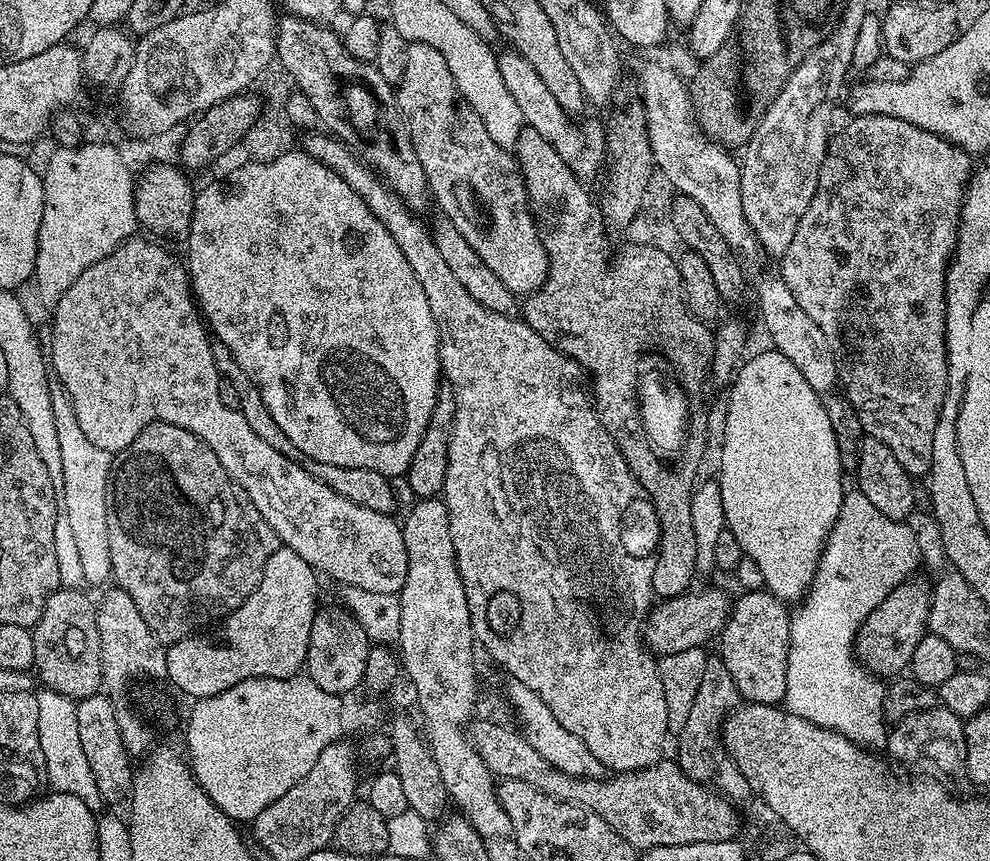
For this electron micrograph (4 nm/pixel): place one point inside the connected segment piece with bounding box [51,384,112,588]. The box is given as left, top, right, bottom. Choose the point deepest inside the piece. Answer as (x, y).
(86, 467)

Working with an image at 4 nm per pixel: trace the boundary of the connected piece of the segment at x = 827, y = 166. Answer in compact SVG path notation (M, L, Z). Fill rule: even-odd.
M870 114L869 116L852 116L849 124L840 133L833 135L828 142L828 149L818 174L818 186L814 196L882 196L882 202L908 202L910 210L930 210L930 214L960 214L960 203L964 201L964 190L968 186L968 177L974 171L973 157L964 149L956 147L940 136L930 134L930 130L922 130L910 122L902 122L902 118L890 118L886 114Z

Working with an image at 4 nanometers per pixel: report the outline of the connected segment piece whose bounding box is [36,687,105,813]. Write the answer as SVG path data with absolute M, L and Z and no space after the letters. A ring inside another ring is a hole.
M41 687L36 692L36 697L38 698L38 742L42 742L42 758L46 758L47 783L51 791L74 794L74 798L86 802L86 806L90 806L92 812L99 813L105 807L105 803L102 794L98 794L94 773L90 771L90 761L82 751L82 741L78 738L77 701L46 687Z

